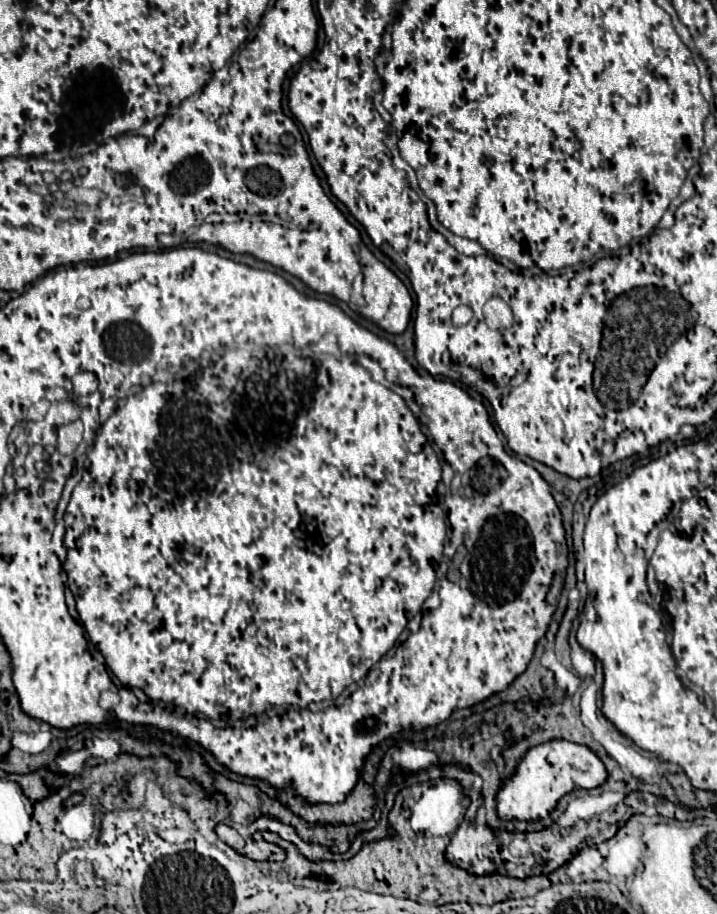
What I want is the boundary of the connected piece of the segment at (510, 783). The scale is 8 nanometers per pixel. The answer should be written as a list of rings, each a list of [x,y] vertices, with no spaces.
[[[552,739],[548,743],[530,747],[516,765],[514,775],[500,785],[496,793],[496,811],[504,821],[538,821],[548,817],[558,799],[574,789],[594,789],[608,779],[604,763],[586,747],[564,739]]]

